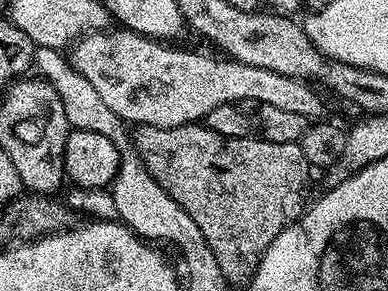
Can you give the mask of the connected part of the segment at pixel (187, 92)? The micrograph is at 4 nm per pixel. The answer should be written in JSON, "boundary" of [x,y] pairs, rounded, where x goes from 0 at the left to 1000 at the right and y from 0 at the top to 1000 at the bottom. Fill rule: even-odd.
{"boundary":[[[320,93],[224,113],[186,168],[183,213],[193,244],[255,313],[258,337],[296,395],[345,433],[492,430],[554,381],[554,368],[631,347],[668,347],[670,364],[719,368],[794,409],[830,399],[827,333],[784,275],[719,258],[678,230],[629,223],[621,210],[567,210],[523,182],[443,168],[436,148],[340,113]]]}

